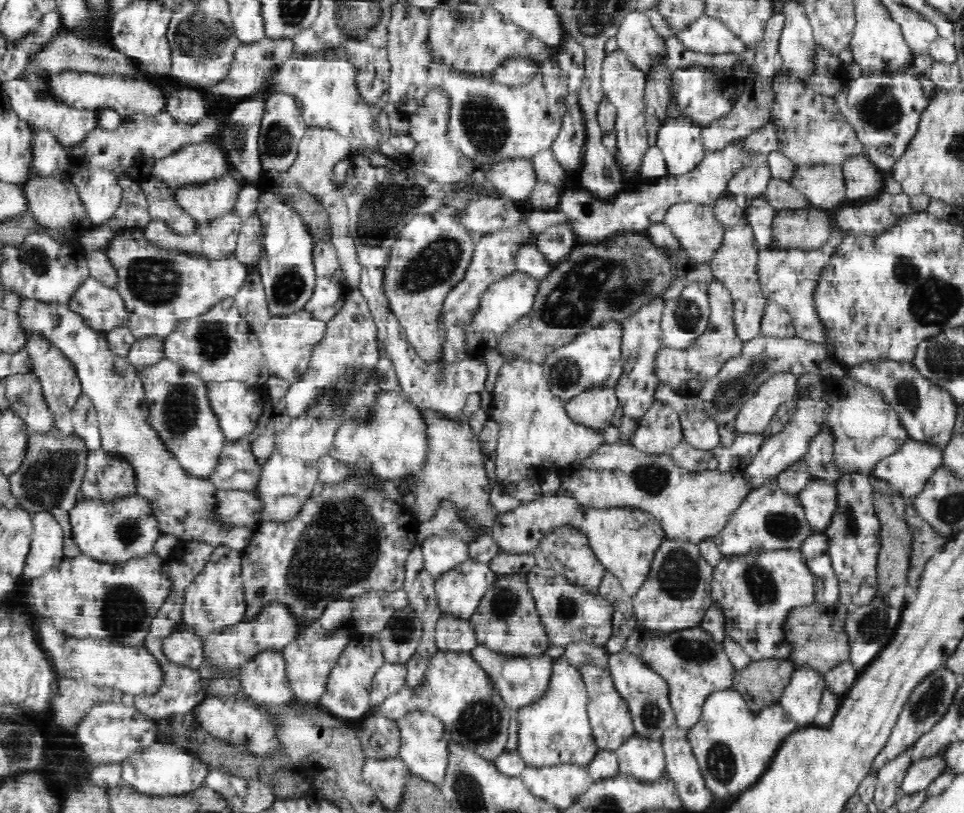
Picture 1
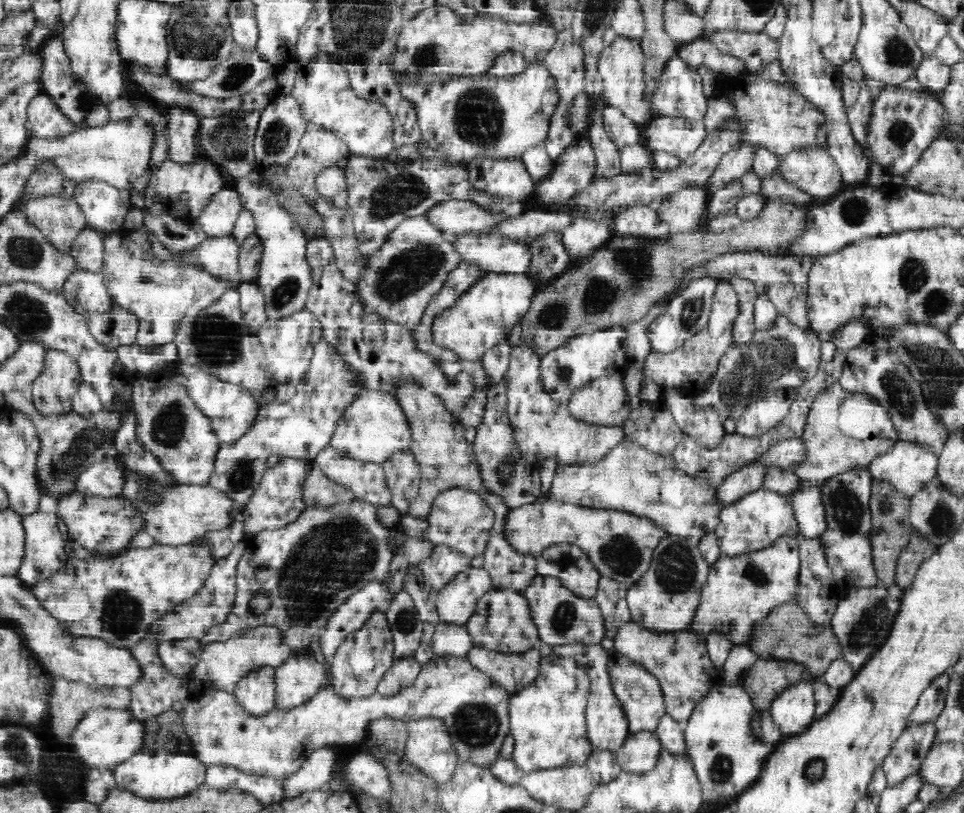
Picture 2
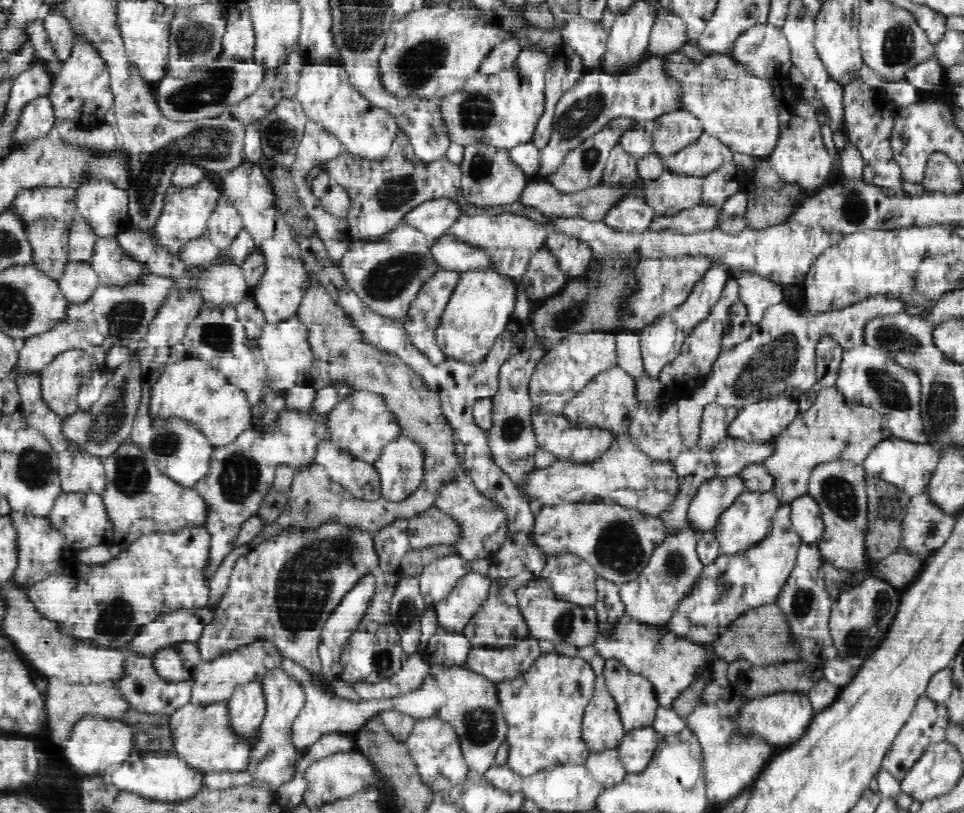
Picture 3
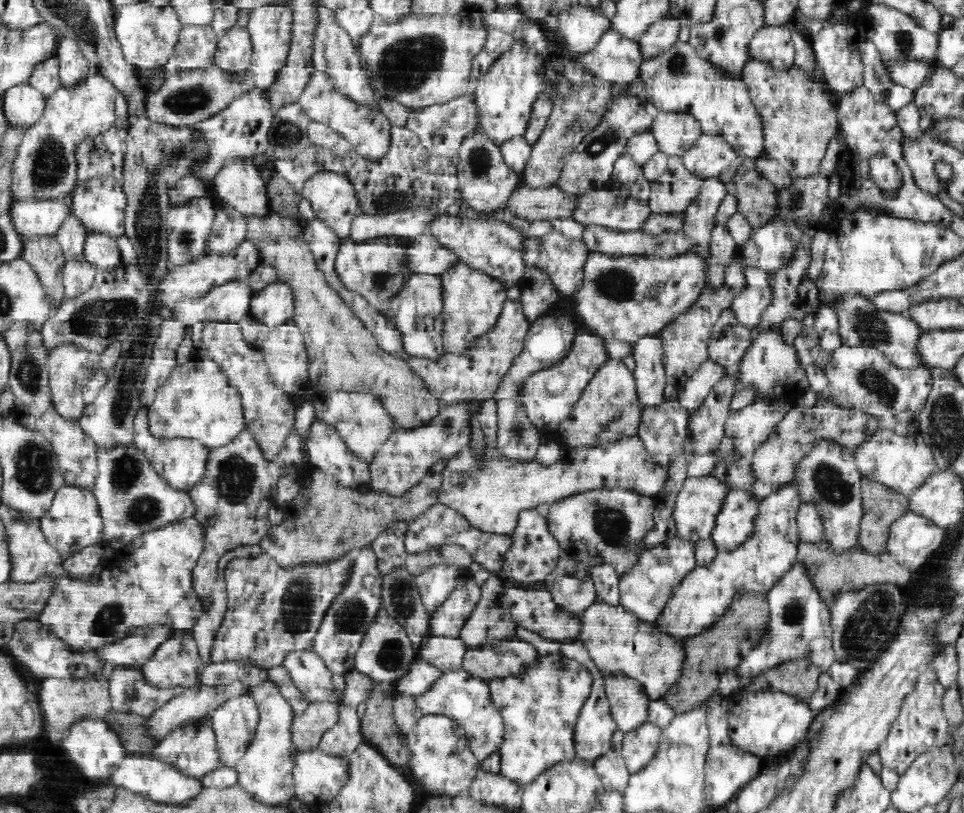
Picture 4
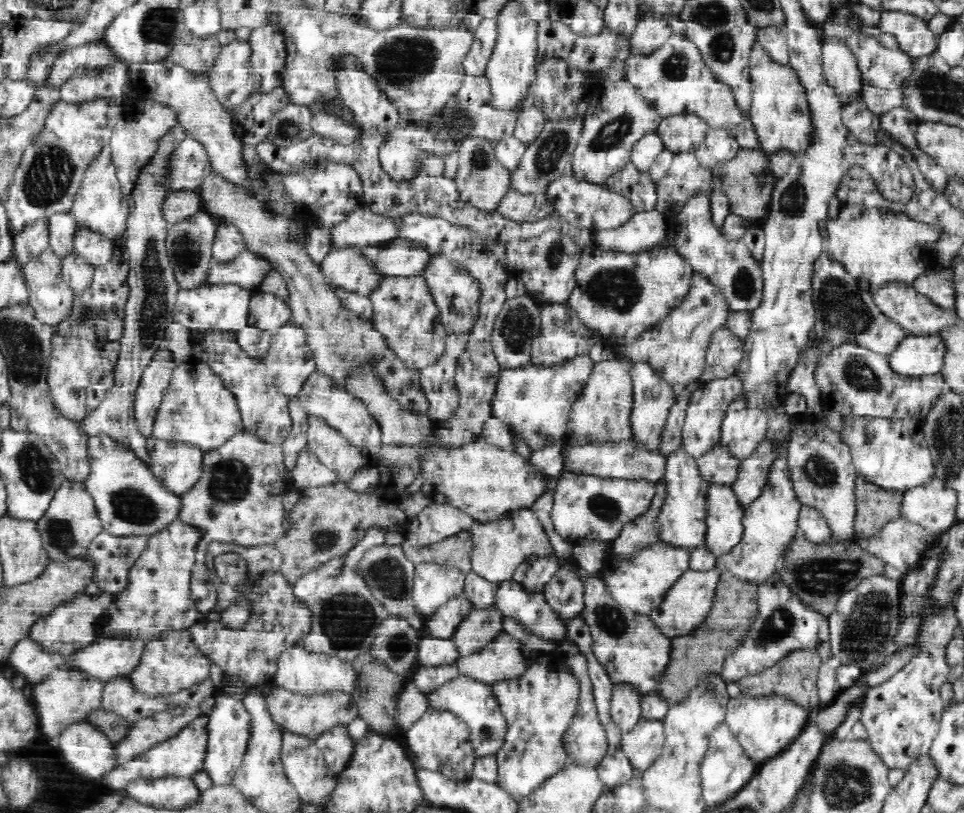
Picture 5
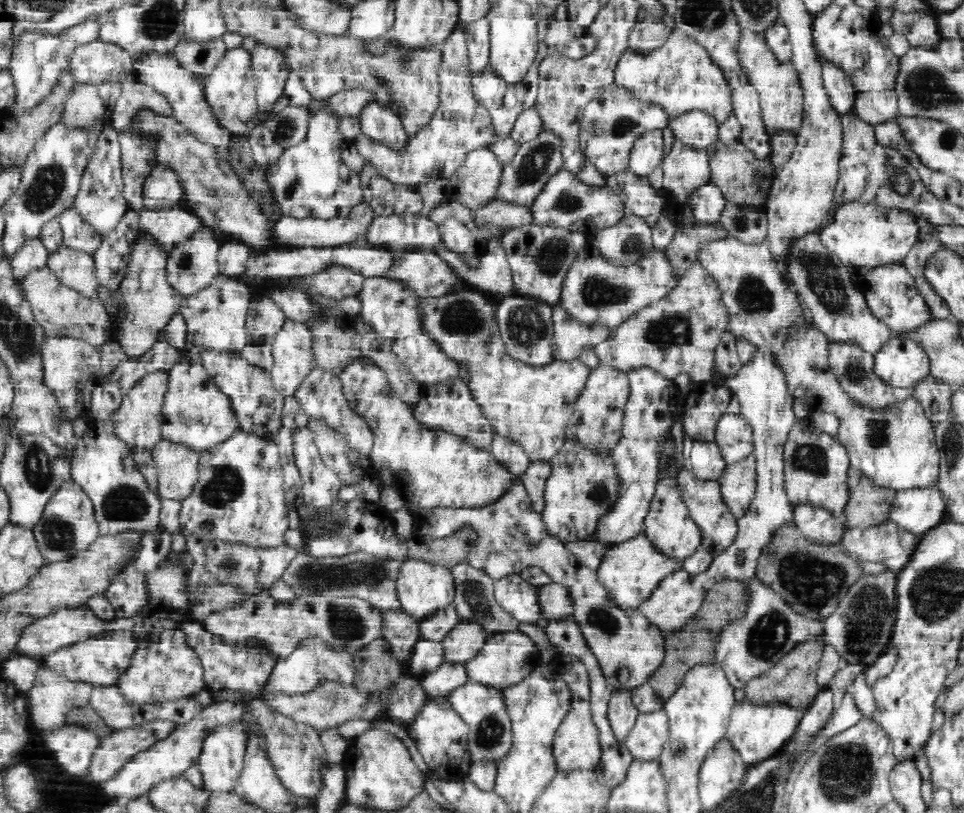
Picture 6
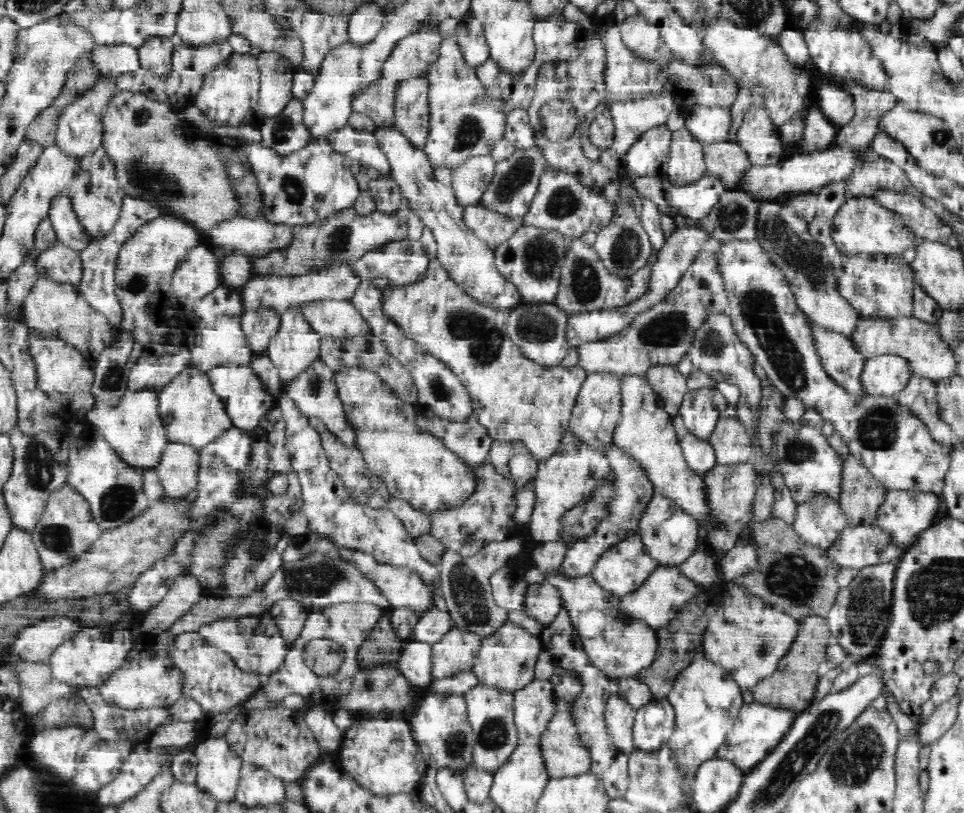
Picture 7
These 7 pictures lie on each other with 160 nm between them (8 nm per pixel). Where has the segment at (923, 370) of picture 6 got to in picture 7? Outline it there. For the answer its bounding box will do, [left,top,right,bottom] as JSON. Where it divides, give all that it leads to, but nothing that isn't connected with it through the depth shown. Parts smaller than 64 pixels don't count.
[860,356,912,397]

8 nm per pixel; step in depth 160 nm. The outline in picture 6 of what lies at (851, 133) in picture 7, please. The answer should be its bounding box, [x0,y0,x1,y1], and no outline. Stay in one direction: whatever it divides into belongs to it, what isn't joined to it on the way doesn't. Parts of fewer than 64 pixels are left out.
[852,91,898,127]

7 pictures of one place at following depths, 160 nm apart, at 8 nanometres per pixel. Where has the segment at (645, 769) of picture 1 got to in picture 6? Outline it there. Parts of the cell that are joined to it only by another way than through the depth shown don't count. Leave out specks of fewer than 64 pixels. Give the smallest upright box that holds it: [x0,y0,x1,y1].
[624,709,669,759]

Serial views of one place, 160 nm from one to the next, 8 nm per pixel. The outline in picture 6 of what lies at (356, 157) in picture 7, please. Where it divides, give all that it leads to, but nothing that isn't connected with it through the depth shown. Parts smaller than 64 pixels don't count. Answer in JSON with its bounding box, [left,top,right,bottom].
[349,28,497,187]

